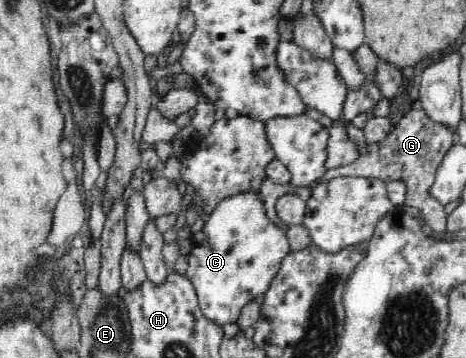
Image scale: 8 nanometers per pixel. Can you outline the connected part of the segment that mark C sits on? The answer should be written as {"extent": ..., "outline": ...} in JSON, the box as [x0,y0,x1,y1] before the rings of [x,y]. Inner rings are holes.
{"extent":[185,189,292,326],"outline":[[[257,189],[238,192],[229,198],[222,198],[205,222],[202,230],[194,235],[193,248],[187,255],[188,264],[185,275],[192,280],[204,316],[222,326],[226,323],[236,323],[242,308],[252,302],[260,293],[265,293],[272,278],[278,273],[282,258],[286,257],[286,254],[292,249],[287,239],[286,230],[277,228],[268,219],[264,201]]]}

